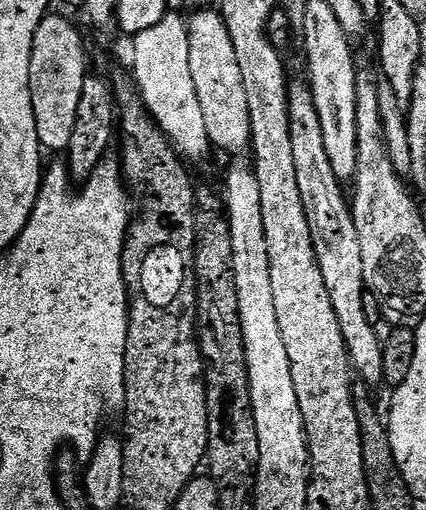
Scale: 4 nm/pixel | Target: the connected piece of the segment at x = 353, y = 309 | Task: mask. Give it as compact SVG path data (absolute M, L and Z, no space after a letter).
M293 80L288 86L288 110L290 111L290 144L294 147L294 172L298 179L298 195L302 195L302 207L306 207L306 223L310 227L310 239L314 243L314 255L322 271L322 283L330 295L330 304L334 315L338 315L338 327L342 327L342 339L346 343L348 360L365 386L380 385L384 380L382 371L382 337L372 330L372 321L368 318L368 305L364 276L362 275L362 247L358 244L358 227L354 227L352 206L342 191L342 182L334 175L330 159L326 156L326 145L322 143L322 127L314 111L312 91L303 80Z

